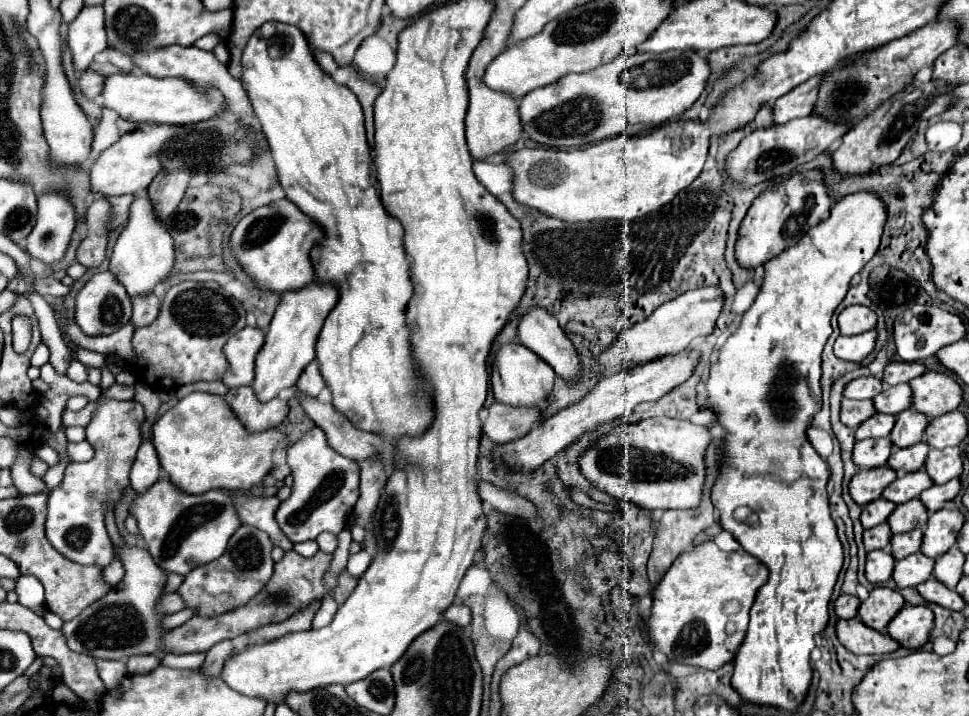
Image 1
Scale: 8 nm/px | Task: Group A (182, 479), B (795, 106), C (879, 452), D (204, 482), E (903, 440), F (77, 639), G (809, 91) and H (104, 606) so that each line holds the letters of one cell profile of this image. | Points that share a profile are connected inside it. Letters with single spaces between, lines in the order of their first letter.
A D
B G
C
E
F H

